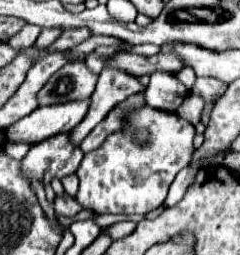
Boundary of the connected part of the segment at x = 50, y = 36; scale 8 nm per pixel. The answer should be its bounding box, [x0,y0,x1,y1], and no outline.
[33,28,61,50]

